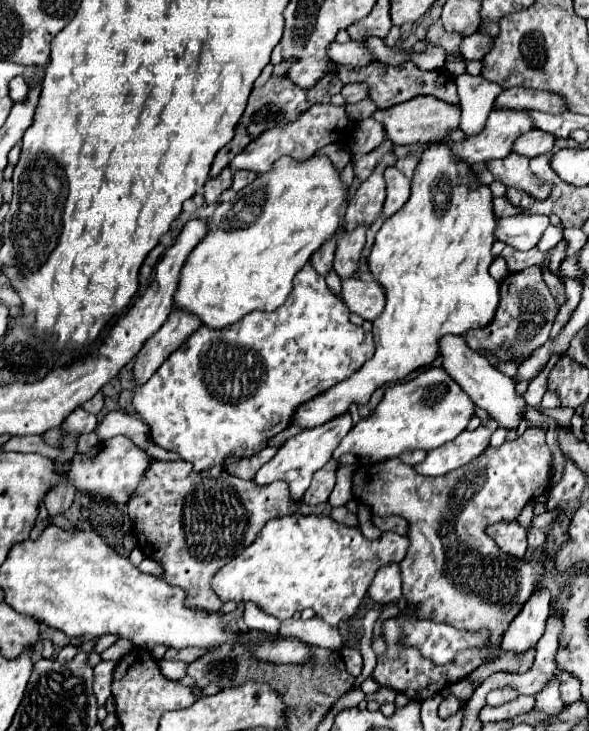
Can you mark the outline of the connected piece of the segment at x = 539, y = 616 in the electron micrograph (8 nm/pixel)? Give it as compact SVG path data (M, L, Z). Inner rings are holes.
M539 589L521 609L521 613L511 621L509 629L501 639L501 651L511 651L523 655L529 649L535 649L537 641L545 631L545 621L549 617L551 593Z

